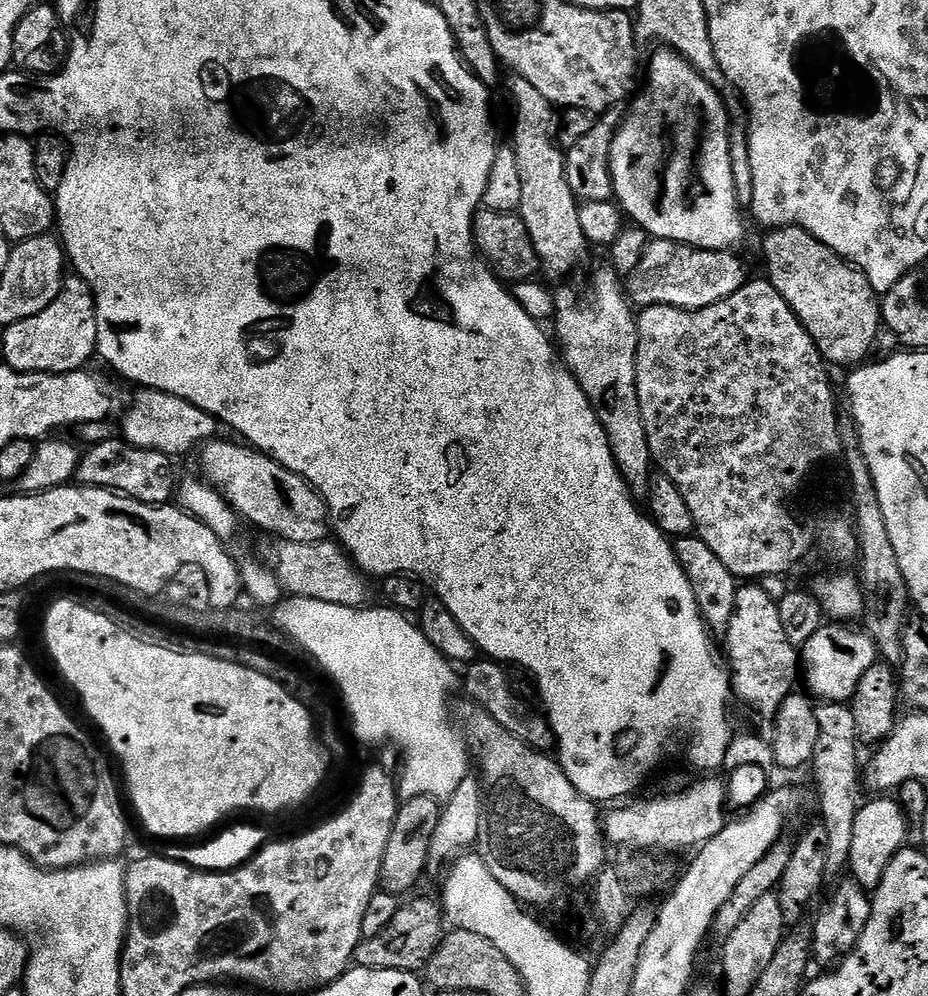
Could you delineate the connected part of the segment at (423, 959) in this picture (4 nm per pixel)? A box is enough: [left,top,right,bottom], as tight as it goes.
[355,899,446,973]

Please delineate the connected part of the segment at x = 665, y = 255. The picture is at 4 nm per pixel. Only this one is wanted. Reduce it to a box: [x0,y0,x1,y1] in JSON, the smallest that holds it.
[626,239,746,309]

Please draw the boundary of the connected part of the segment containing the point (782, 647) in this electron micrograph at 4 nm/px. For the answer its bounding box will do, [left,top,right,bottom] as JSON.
[726,582,802,722]

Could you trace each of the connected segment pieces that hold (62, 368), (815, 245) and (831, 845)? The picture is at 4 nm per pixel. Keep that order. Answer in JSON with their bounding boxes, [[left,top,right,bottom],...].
[[3,274,98,374],[764,228,882,370],[810,702,862,883]]

